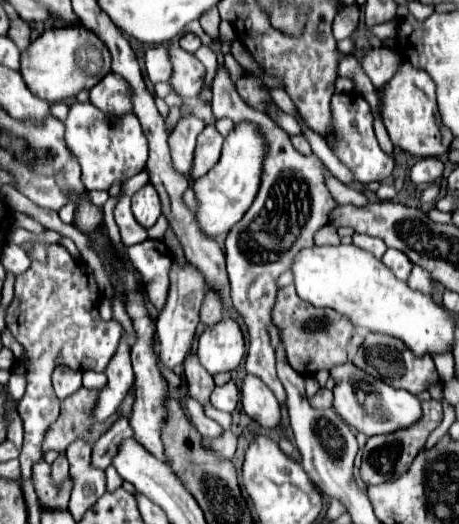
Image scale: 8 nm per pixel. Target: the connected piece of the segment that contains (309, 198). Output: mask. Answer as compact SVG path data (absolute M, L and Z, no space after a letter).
M218 69L212 85L212 111L216 119L228 117L234 123L254 123L258 133L264 139L266 155L262 165L262 181L258 195L246 215L232 227L226 237L226 267L230 279L230 295L234 309L244 319L250 335L248 353L246 353L246 371L266 381L274 391L280 407L286 409L286 391L276 375L276 357L268 339L268 323L272 321L272 305L276 299L276 279L286 271L294 255L306 247L312 247L314 233L328 223L328 213L334 209L334 199L324 185L324 165L316 155L300 155L284 129L280 129L266 113L260 113L248 107L236 93L234 83L228 79L226 69Z

